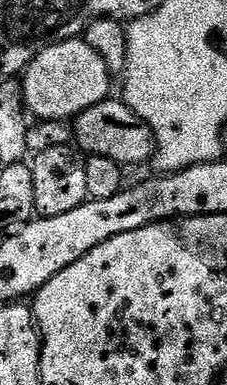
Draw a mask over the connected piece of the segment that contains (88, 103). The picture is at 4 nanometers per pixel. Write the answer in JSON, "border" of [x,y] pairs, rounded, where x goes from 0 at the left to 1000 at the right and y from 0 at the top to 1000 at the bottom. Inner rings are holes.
{"border":[[[361,99],[233,109],[172,130],[93,195],[88,210],[119,288],[189,317],[326,312],[374,283],[441,270],[493,244],[485,179],[458,156],[441,156],[441,135],[423,135],[423,125],[392,119]]]}

